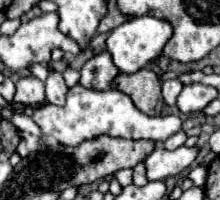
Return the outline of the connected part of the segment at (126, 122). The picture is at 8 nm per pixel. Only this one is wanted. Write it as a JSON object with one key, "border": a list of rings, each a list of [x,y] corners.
{"border":[[[74,85],[66,93],[66,103],[62,107],[56,107],[52,103],[40,105],[32,119],[36,125],[44,131],[44,135],[50,135],[58,139],[62,145],[76,147],[82,141],[94,139],[98,135],[112,135],[112,137],[124,137],[124,139],[150,139],[156,143],[166,141],[170,135],[178,133],[182,129],[182,121],[176,115],[158,115],[150,117],[138,111],[128,95],[116,89],[106,89],[106,91],[94,91],[94,89],[84,89],[82,85]]]}

